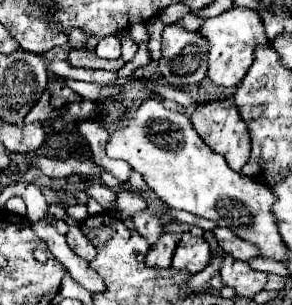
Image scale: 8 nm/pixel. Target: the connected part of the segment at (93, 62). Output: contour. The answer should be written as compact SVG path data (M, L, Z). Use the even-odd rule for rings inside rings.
M75 47L75 49L71 49L67 61L69 61L69 65L83 67L83 69L121 69L125 65L123 59L119 59L119 61L101 59L99 55L95 55L95 51L91 51L87 47Z

